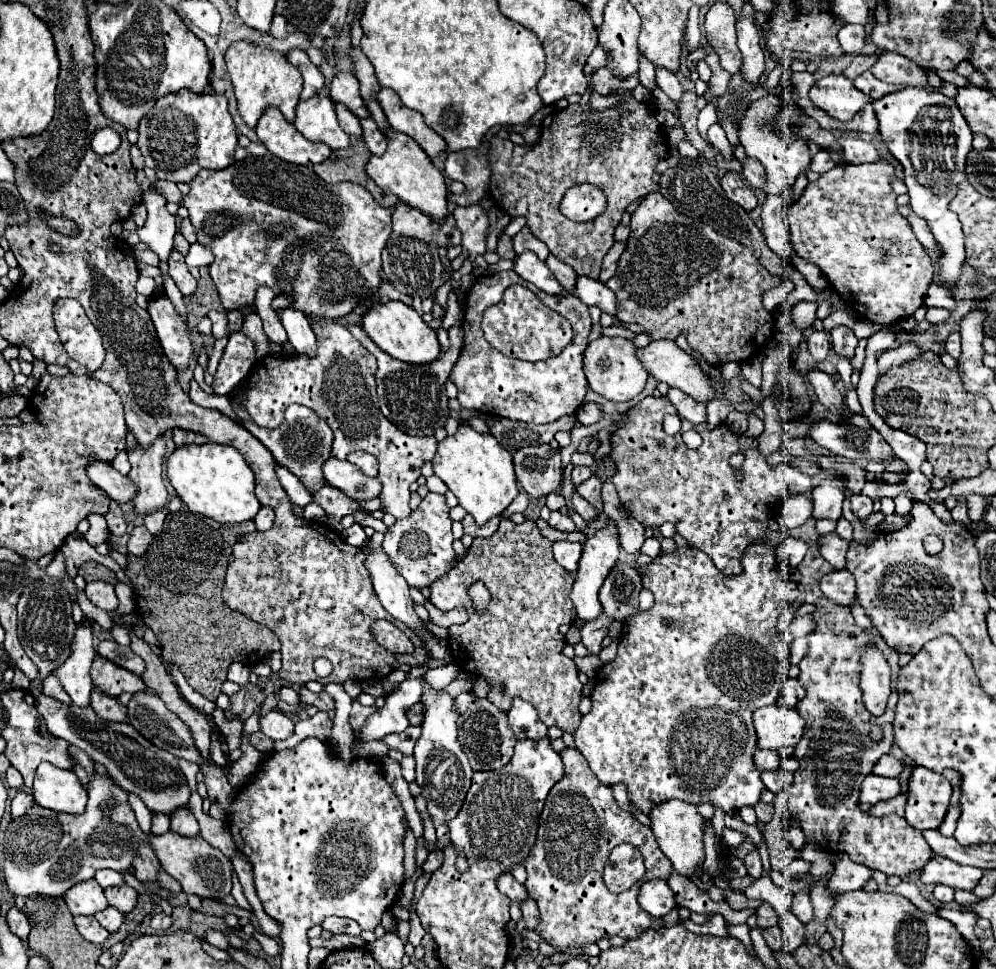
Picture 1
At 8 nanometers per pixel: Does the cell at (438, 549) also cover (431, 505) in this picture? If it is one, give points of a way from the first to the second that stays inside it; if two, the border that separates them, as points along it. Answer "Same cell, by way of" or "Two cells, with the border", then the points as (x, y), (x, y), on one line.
Same cell, by way of (437, 549)

